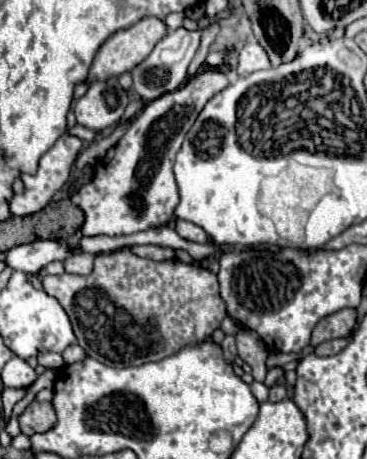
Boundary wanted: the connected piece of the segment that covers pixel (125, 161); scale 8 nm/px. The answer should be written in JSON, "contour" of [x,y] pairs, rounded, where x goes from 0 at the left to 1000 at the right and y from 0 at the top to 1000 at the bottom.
{"contour":[[[559,146],[510,185],[395,229],[346,290],[292,329],[281,355],[264,359],[259,386],[215,412],[210,442],[221,460],[232,460],[232,486],[221,490],[226,512],[357,512],[406,495],[439,495],[466,477],[488,442],[488,416],[471,390],[471,346],[559,224],[619,185],[619,159]]]}

